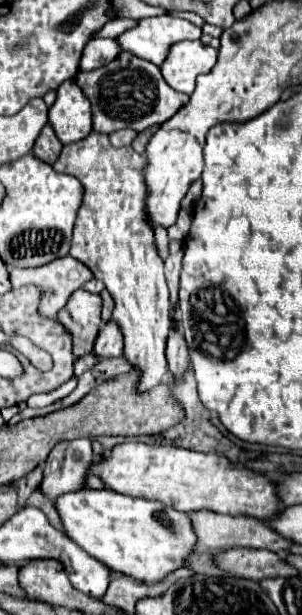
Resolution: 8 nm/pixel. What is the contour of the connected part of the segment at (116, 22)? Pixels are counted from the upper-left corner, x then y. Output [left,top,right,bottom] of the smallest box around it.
[94,19,136,39]

